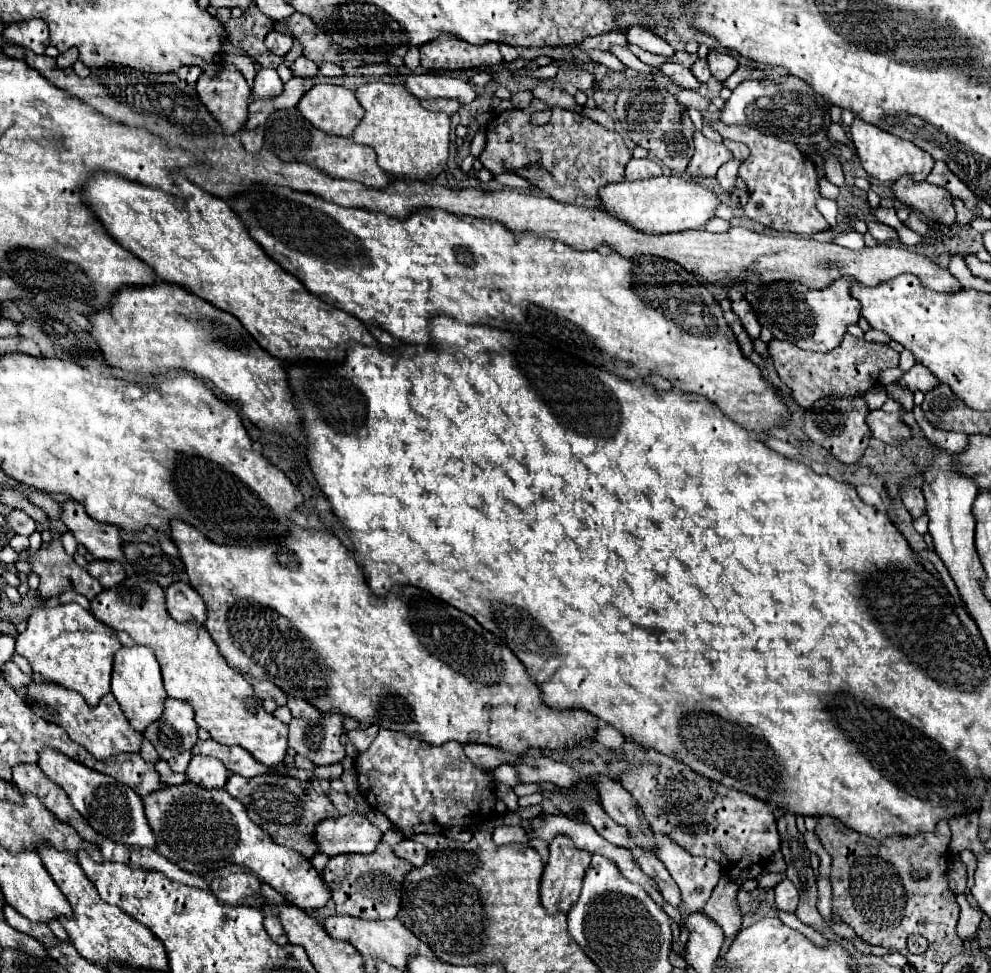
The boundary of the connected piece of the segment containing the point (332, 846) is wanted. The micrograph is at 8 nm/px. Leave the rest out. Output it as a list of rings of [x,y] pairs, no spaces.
[[[347,814],[331,820],[319,822],[315,830],[315,842],[319,844],[319,852],[327,856],[337,856],[337,854],[371,854],[375,852],[377,844],[381,842],[383,832],[367,820],[363,814]]]

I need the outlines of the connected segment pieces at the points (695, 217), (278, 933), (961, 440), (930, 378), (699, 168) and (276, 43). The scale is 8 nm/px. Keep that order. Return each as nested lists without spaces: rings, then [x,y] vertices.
[[[663,174],[647,180],[625,180],[617,184],[607,184],[599,190],[599,198],[605,204],[605,210],[615,214],[617,218],[631,222],[637,230],[649,234],[667,234],[679,230],[699,230],[715,216],[717,206],[721,204],[719,196],[705,188],[699,182],[681,178],[677,174]]]
[[[265,916],[263,926],[265,926],[267,934],[269,934],[277,944],[281,944],[281,946],[287,944],[287,934],[285,934],[285,930],[283,930],[279,918],[275,918],[275,916]]]
[[[919,406],[913,408],[913,414],[915,414],[915,420],[917,420],[921,432],[925,434],[925,438],[929,438],[931,442],[935,442],[939,448],[949,450],[951,454],[961,454],[961,452],[967,450],[967,444],[969,444],[969,436],[967,436],[967,434],[945,432],[945,430],[933,428],[933,426],[925,420],[925,416],[921,414],[921,408],[919,408]]]
[[[915,364],[911,370],[907,370],[901,380],[899,380],[901,386],[909,388],[911,392],[929,392],[931,388],[935,388],[935,384],[939,384],[939,380],[923,366],[923,364]]]
[[[695,132],[695,154],[687,166],[687,172],[691,176],[715,176],[719,166],[733,158],[731,150],[727,150],[723,144],[707,140],[701,132]]]
[[[273,30],[273,32],[267,34],[265,44],[267,44],[267,48],[269,48],[273,54],[285,56],[285,54],[291,50],[291,46],[293,46],[293,38],[291,38],[289,34],[281,34],[281,32]]]

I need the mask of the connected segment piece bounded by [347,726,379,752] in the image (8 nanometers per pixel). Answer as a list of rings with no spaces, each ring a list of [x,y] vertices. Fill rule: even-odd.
[[[369,726],[369,728],[363,728],[363,730],[347,732],[347,736],[349,736],[349,742],[355,744],[359,752],[363,752],[363,750],[367,750],[367,748],[371,746],[371,742],[373,742],[375,736],[377,736],[377,732],[379,732],[377,726]]]

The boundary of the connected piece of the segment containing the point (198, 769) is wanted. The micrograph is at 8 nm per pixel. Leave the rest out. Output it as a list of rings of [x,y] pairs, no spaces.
[[[195,754],[191,758],[185,774],[191,782],[205,788],[223,788],[229,778],[229,772],[221,760],[203,754]]]

